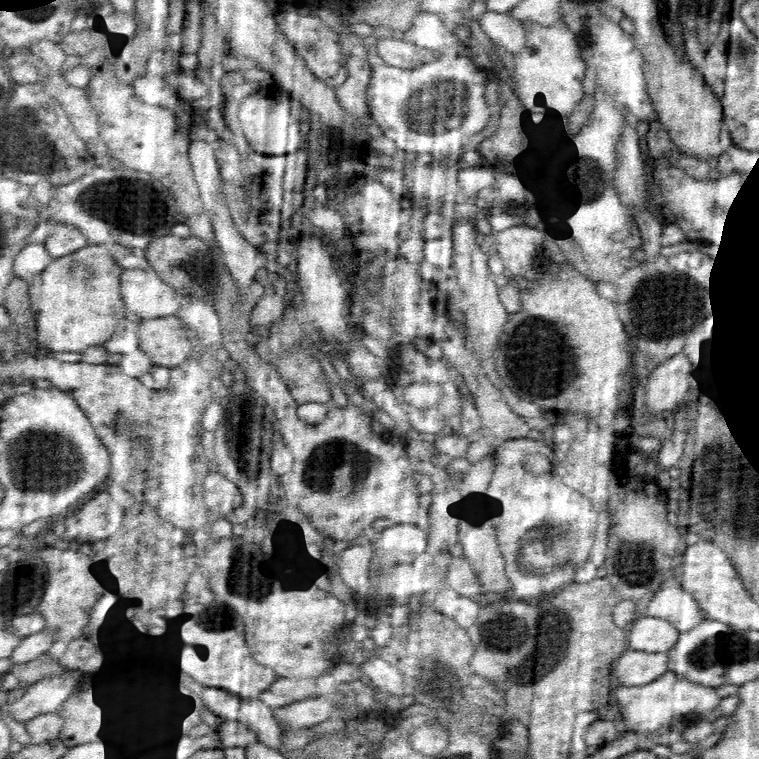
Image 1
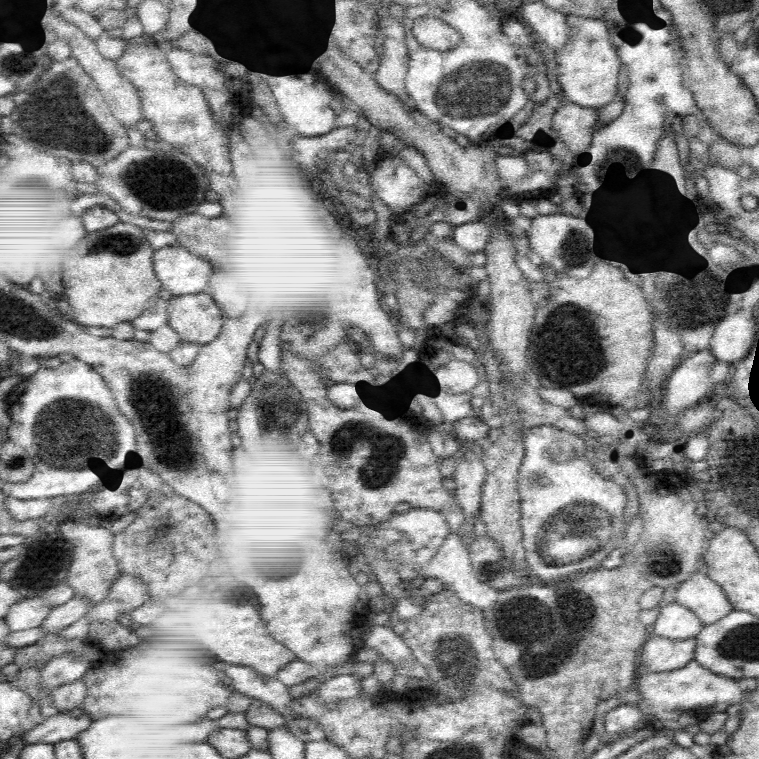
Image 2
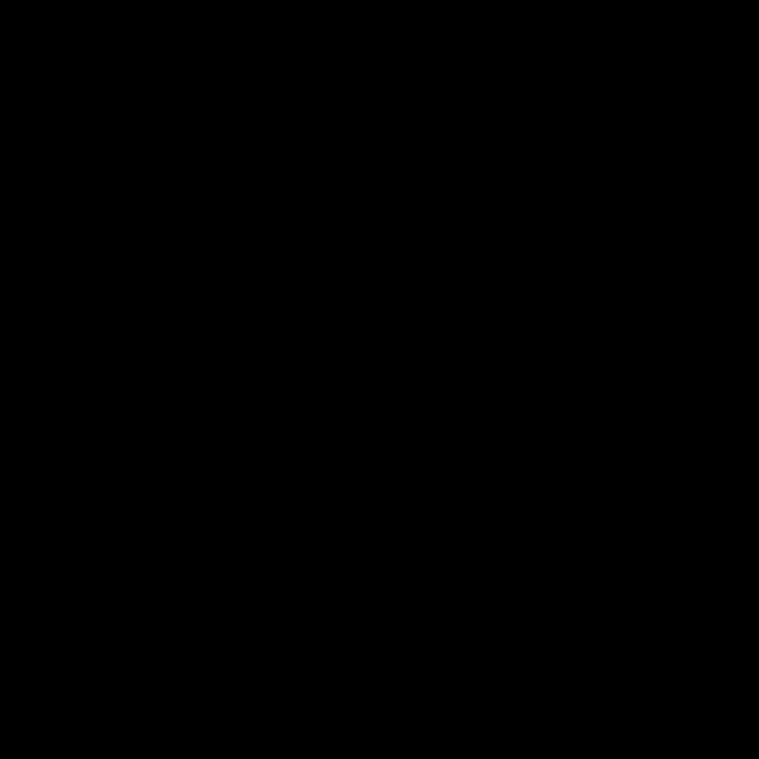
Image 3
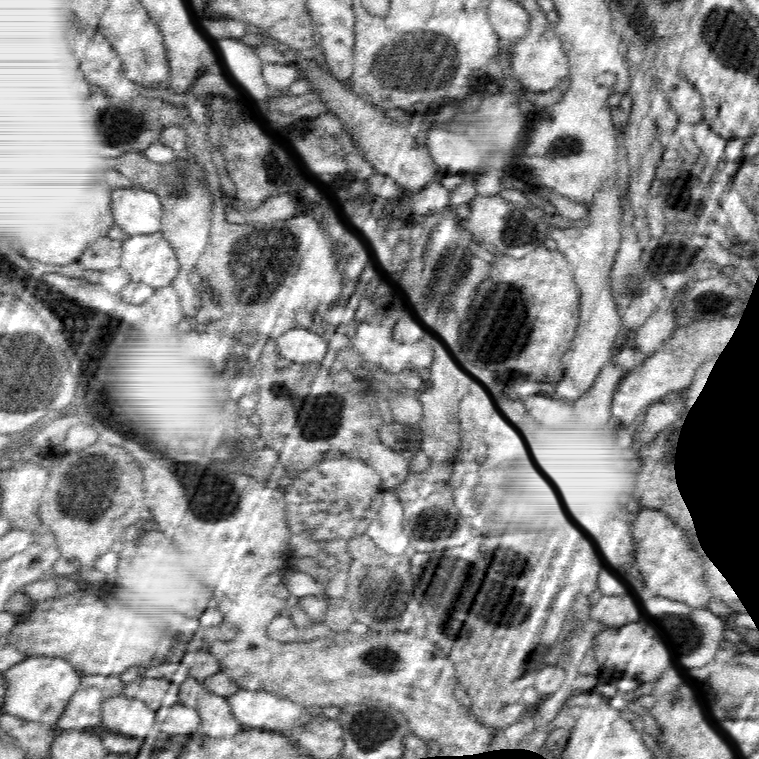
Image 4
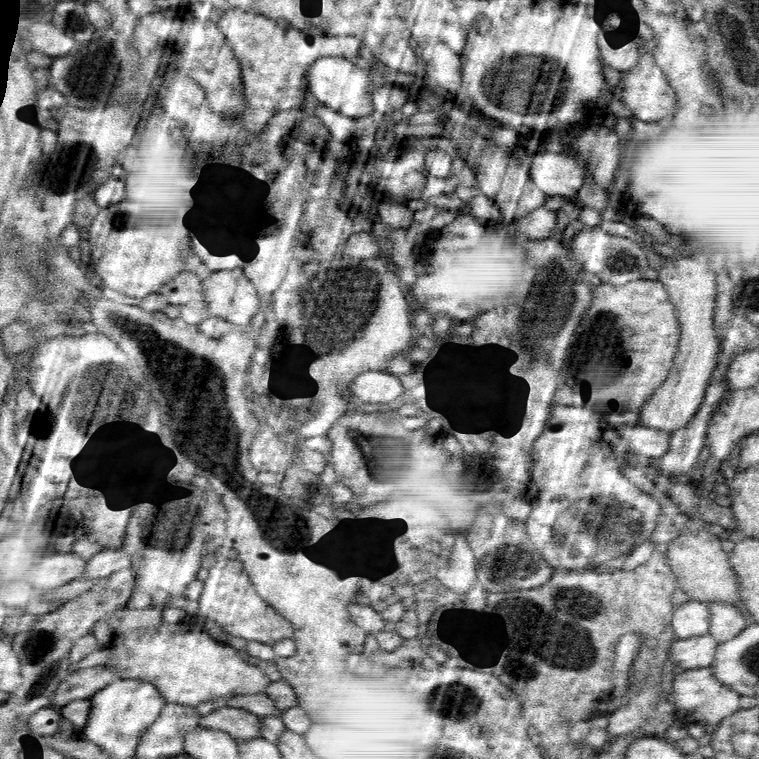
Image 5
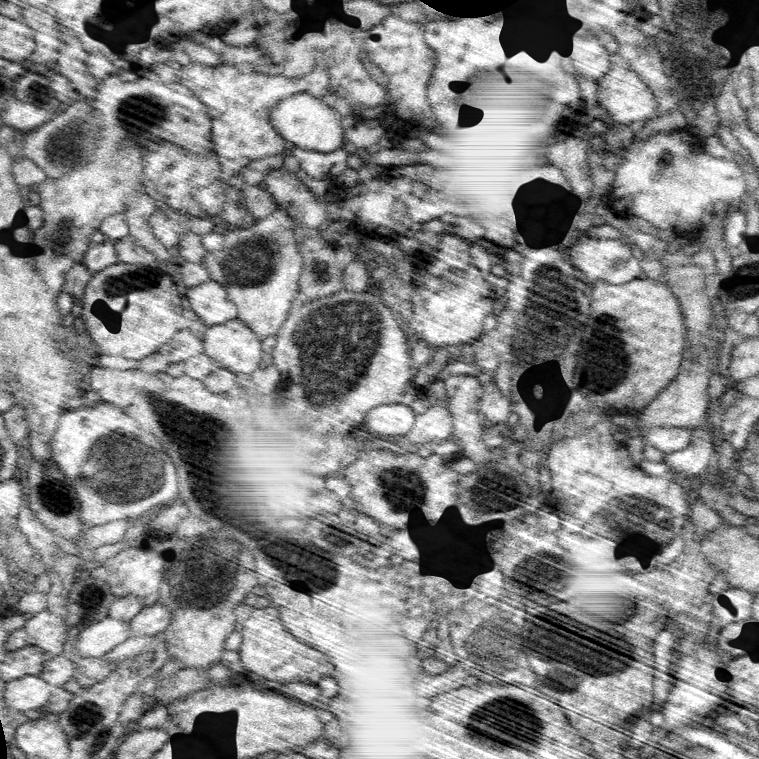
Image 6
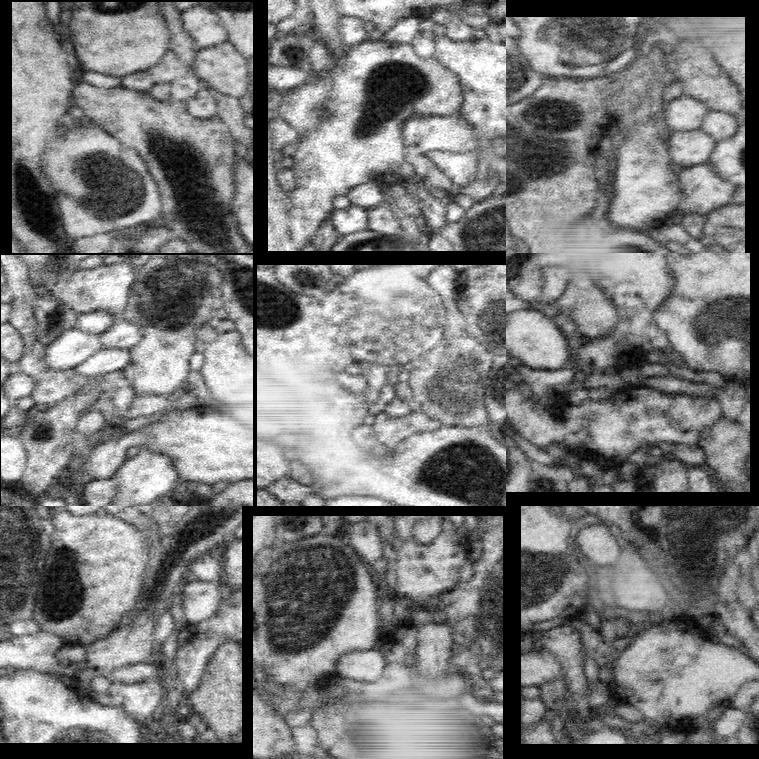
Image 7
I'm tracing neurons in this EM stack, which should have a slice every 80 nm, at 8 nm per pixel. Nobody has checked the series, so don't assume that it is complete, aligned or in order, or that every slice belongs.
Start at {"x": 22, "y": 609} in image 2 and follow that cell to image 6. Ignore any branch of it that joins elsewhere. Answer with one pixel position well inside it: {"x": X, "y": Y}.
{"x": 96, "y": 642}

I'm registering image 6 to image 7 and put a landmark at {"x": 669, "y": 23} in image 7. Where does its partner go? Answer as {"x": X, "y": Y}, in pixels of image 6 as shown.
{"x": 718, "y": 512}

